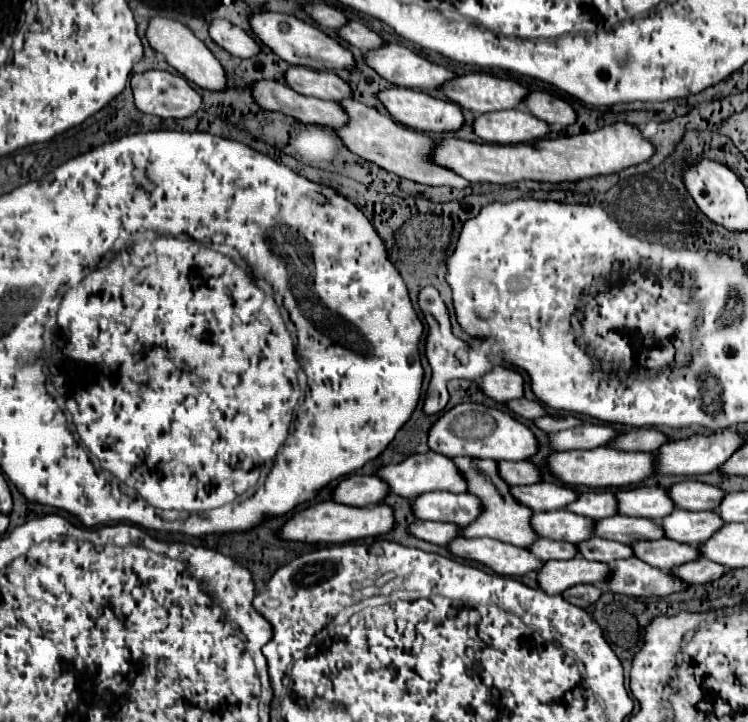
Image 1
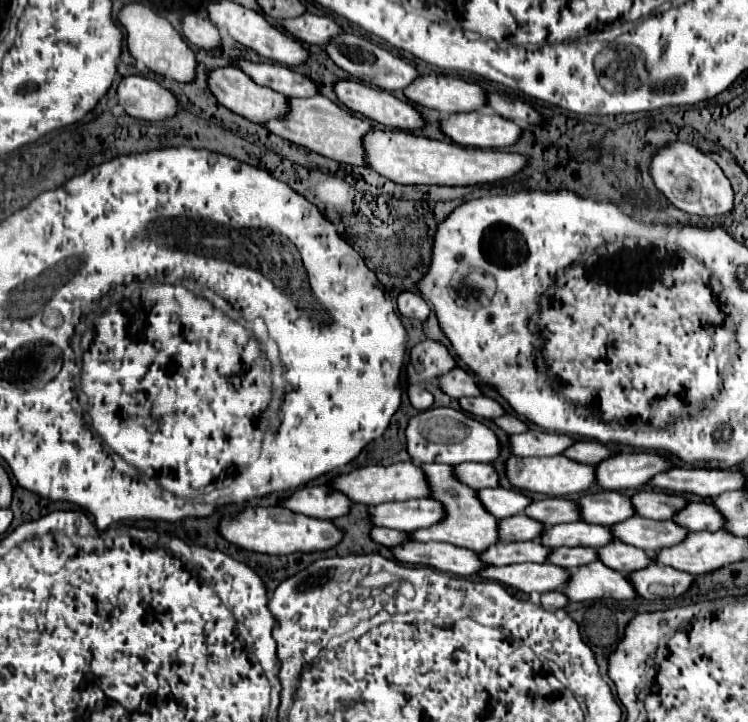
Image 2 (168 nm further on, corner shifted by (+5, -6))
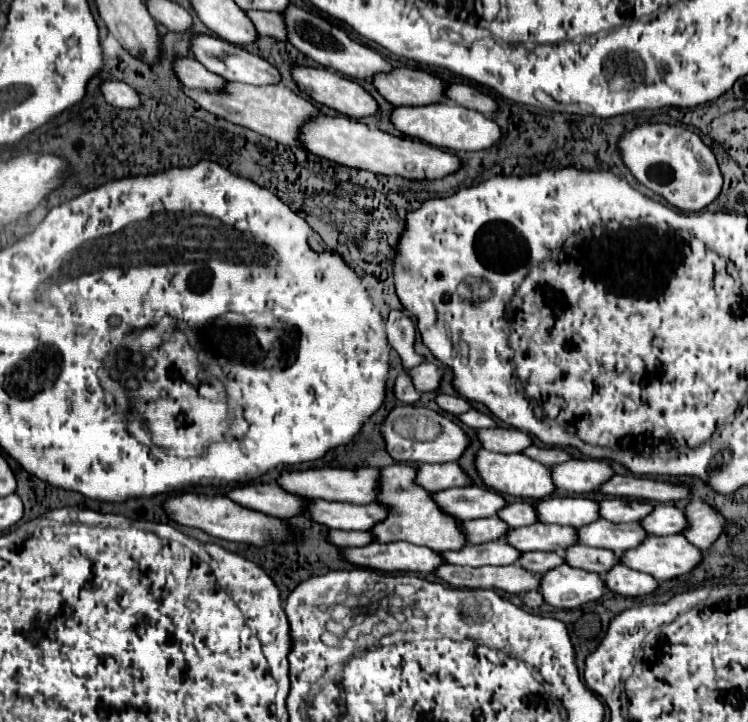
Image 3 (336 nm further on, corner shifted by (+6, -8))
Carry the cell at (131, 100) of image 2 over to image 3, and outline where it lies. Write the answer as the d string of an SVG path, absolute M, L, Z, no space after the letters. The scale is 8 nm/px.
M108 80L108 82L102 82L100 84L102 88L102 96L108 104L116 106L116 108L138 108L140 104L140 94L134 92L128 84L124 82L114 82L114 80Z

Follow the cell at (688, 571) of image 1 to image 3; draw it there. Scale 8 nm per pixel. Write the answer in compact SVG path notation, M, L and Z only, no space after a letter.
M616 564L604 576L604 586L608 590L612 590L614 594L634 598L634 596L642 596L642 594L652 592L658 586L658 582L644 572L636 572L636 570L622 566L622 564Z

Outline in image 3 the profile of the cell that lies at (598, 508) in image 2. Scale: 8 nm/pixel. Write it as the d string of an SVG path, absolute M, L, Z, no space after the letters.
M544 498L534 502L538 522L580 528L598 520L598 504L588 498Z

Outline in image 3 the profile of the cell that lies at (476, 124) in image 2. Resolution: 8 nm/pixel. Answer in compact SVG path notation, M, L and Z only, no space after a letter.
M436 102L426 106L394 106L390 114L390 122L398 132L402 132L408 138L426 142L430 146L448 148L448 150L486 150L492 144L500 140L500 128L494 120L482 116L476 110L468 110L458 104L448 102Z

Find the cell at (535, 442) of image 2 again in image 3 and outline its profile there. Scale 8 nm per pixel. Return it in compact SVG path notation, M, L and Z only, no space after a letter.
M506 426L480 428L480 430L476 430L476 438L480 440L482 448L486 448L490 452L502 452L502 454L520 452L522 448L528 448L532 444L524 432L506 428Z

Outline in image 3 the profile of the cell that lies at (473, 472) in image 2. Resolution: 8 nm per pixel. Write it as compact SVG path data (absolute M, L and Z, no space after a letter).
M444 462L444 464L422 464L416 474L416 484L420 484L428 492L440 492L454 486L468 486L470 480L456 462Z

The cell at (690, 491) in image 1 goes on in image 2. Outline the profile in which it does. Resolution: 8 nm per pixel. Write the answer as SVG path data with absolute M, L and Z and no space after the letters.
M641 490L631 498L633 498L633 506L637 506L637 514L653 520L669 520L689 504L683 496L671 492Z

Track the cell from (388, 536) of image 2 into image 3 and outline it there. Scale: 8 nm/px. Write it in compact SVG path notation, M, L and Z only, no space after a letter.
M328 530L326 540L330 544L336 544L338 548L348 548L348 546L364 546L372 542L370 532L346 532L346 530Z

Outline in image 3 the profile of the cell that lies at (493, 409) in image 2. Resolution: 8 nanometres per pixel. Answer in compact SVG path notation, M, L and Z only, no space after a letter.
M438 394L438 396L434 398L434 402L440 406L440 410L444 410L444 412L448 412L448 414L454 414L454 416L458 416L460 412L470 410L470 404L468 404L464 398L460 398L460 396Z

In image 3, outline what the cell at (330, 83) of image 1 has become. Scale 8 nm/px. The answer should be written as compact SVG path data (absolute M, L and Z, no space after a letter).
M194 34L190 40L190 52L202 66L206 66L210 72L214 72L218 76L224 76L224 80L244 82L244 84L254 84L254 86L280 82L280 74L272 64L268 64L264 58L260 58L256 54L246 52L242 46L230 44L222 38L216 38L210 34Z

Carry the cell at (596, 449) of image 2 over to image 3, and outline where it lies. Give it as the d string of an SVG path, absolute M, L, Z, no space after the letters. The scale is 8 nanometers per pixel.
M528 446L522 450L524 456L540 462L540 464L546 464L546 466L554 466L554 464L560 464L564 460L570 460L570 456L560 450L560 448L538 448L538 446Z

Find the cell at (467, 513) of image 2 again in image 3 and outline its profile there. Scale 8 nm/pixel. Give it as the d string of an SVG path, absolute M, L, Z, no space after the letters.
M398 462L392 466L380 468L376 502L384 504L384 508L388 510L388 516L370 530L372 538L378 542L406 540L410 544L426 546L436 552L462 548L466 544L466 540L464 540L464 534L460 532L458 520L444 516L444 512L440 512L440 508L436 508L432 494L424 492L424 488L414 484L414 476L416 476L416 468L406 466L406 464L398 464Z

